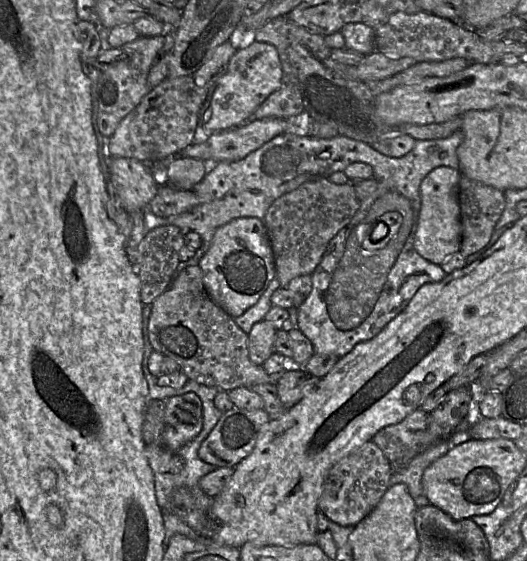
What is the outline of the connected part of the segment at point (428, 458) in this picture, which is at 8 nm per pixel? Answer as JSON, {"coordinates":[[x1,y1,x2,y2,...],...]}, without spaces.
{"coordinates":[[450,437,441,439,416,456,406,468,395,471,390,478,389,487,403,483,406,484,410,495,415,498,423,495,422,477,424,471,438,458,444,456,452,448]]}

